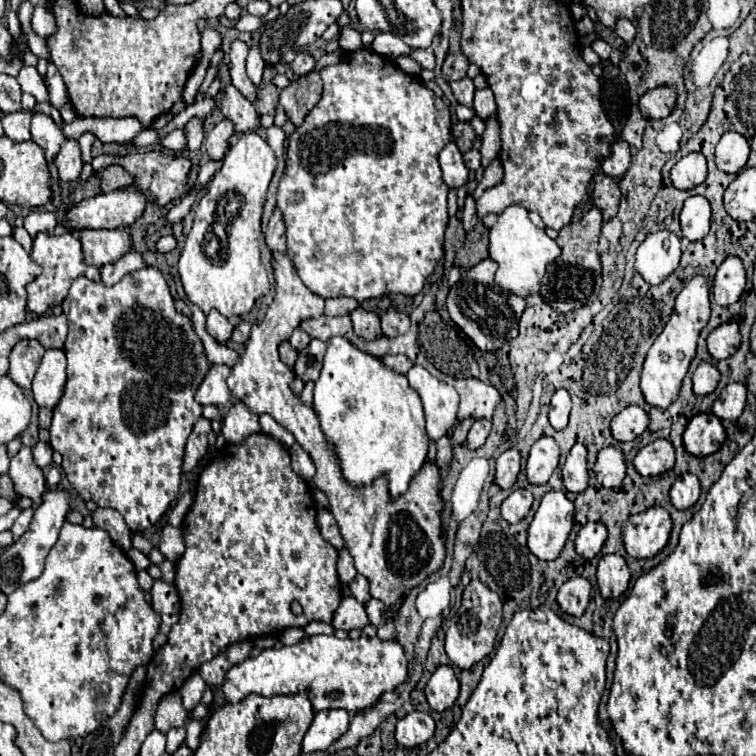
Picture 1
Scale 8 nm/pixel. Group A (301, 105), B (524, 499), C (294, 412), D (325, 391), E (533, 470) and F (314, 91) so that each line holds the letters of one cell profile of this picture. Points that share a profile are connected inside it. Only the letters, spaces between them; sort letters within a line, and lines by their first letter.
A F
B
C
D
E

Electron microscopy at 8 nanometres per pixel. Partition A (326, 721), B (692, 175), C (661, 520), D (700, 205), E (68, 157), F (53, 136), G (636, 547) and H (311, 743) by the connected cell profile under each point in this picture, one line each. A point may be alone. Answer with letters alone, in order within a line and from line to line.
A H
B
C G
D
E
F

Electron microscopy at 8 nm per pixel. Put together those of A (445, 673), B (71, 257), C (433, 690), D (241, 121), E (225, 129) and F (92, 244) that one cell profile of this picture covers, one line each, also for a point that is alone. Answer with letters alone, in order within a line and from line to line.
A C
B
D
E
F

